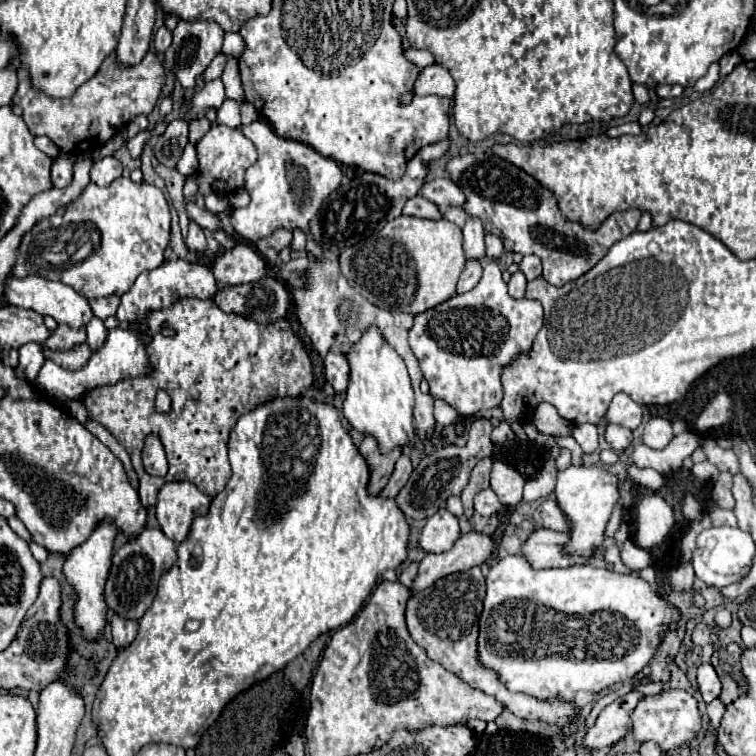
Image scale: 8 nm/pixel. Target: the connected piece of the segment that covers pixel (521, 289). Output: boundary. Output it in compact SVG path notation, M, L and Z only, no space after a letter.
M516 271L510 281L508 281L508 293L514 297L514 299L522 299L524 293L526 293L526 277L522 271Z

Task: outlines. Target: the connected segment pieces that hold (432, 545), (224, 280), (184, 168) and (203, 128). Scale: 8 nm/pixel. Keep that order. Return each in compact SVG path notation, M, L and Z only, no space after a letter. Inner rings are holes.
M438 509L432 517L426 519L418 543L426 553L444 553L452 549L458 537L460 537L458 519L448 509Z
M236 243L232 249L224 251L214 261L214 277L218 279L218 285L240 285L240 283L252 283L262 277L266 277L268 267L264 259L258 255L258 251L246 243Z
M188 143L188 145L184 147L184 153L182 153L182 157L180 157L176 169L178 169L182 175L192 175L192 173L196 173L196 167L198 167L196 149L194 149L192 143Z
M196 119L190 123L190 141L198 143L202 135L206 135L210 129L210 121L208 119Z

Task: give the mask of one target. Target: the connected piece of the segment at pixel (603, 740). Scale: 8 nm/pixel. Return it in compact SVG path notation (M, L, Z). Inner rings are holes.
M630 691L626 695L620 695L612 705L608 705L598 715L594 727L586 731L586 737L584 737L586 749L588 751L602 749L626 737L632 731L632 711L640 703L640 699L644 699L644 693Z

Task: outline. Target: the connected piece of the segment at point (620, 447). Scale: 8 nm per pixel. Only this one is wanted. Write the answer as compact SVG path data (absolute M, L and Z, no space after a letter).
M608 423L606 427L606 443L614 449L614 451L624 451L632 445L632 431L622 427L622 425L614 425L614 423Z

